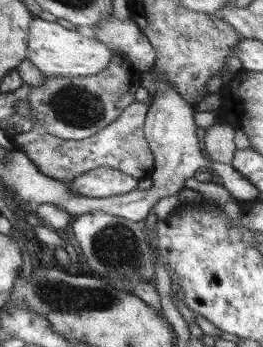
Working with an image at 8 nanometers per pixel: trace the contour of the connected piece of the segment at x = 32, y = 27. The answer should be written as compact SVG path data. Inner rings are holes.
M36 17L29 25L27 60L33 62L45 78L97 75L111 63L114 52L97 38L85 37L77 29L66 29L57 22Z

